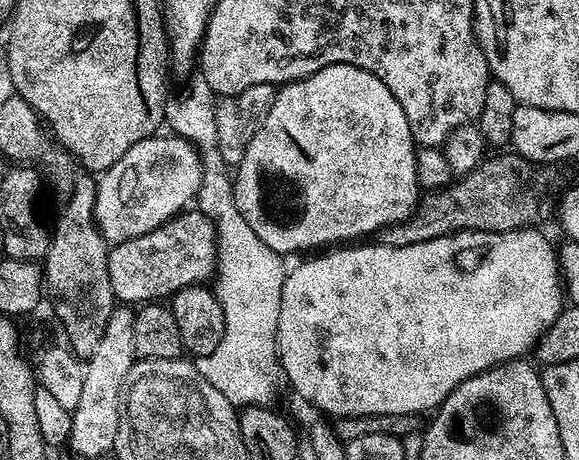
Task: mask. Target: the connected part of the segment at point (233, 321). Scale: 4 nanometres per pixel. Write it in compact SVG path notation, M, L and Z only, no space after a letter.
M195 77L187 95L168 98L163 104L166 126L180 139L194 143L199 158L203 160L197 209L209 217L209 221L213 221L217 241L217 278L213 290L225 313L225 337L221 337L221 345L217 345L213 353L198 356L197 366L201 377L205 377L213 389L224 393L236 408L268 406L279 387L279 379L281 383L279 346L275 338L277 317L281 315L285 259L269 249L269 245L265 245L257 233L253 233L249 221L245 221L245 217L241 217L241 209L237 209L233 175L217 145L216 102L217 96L213 89L209 89L209 81Z

